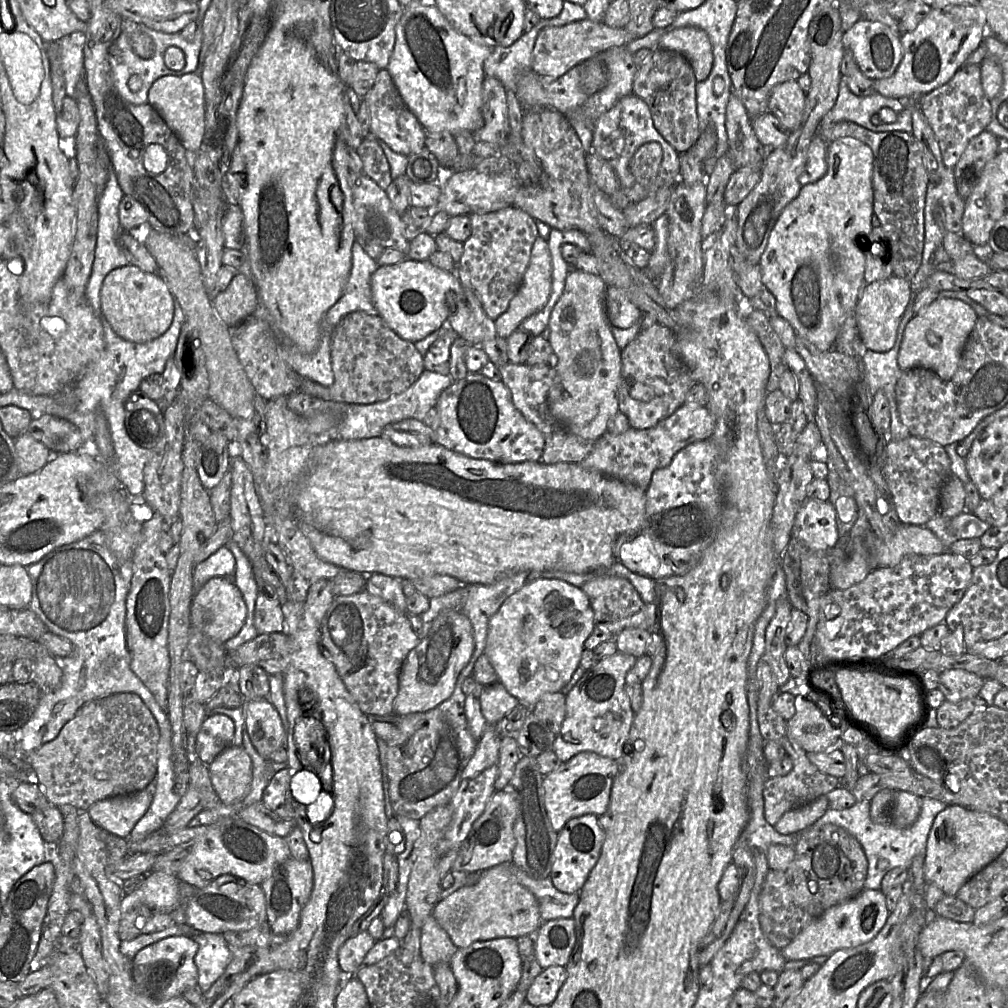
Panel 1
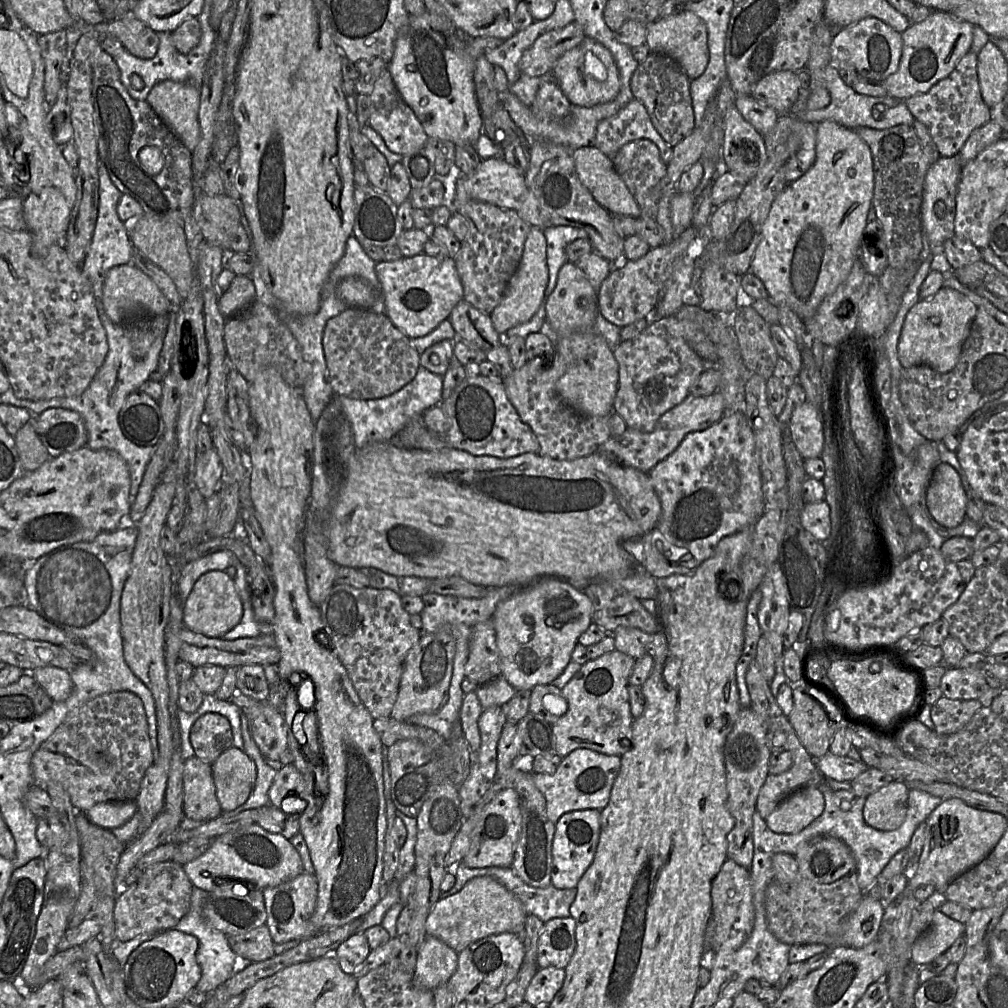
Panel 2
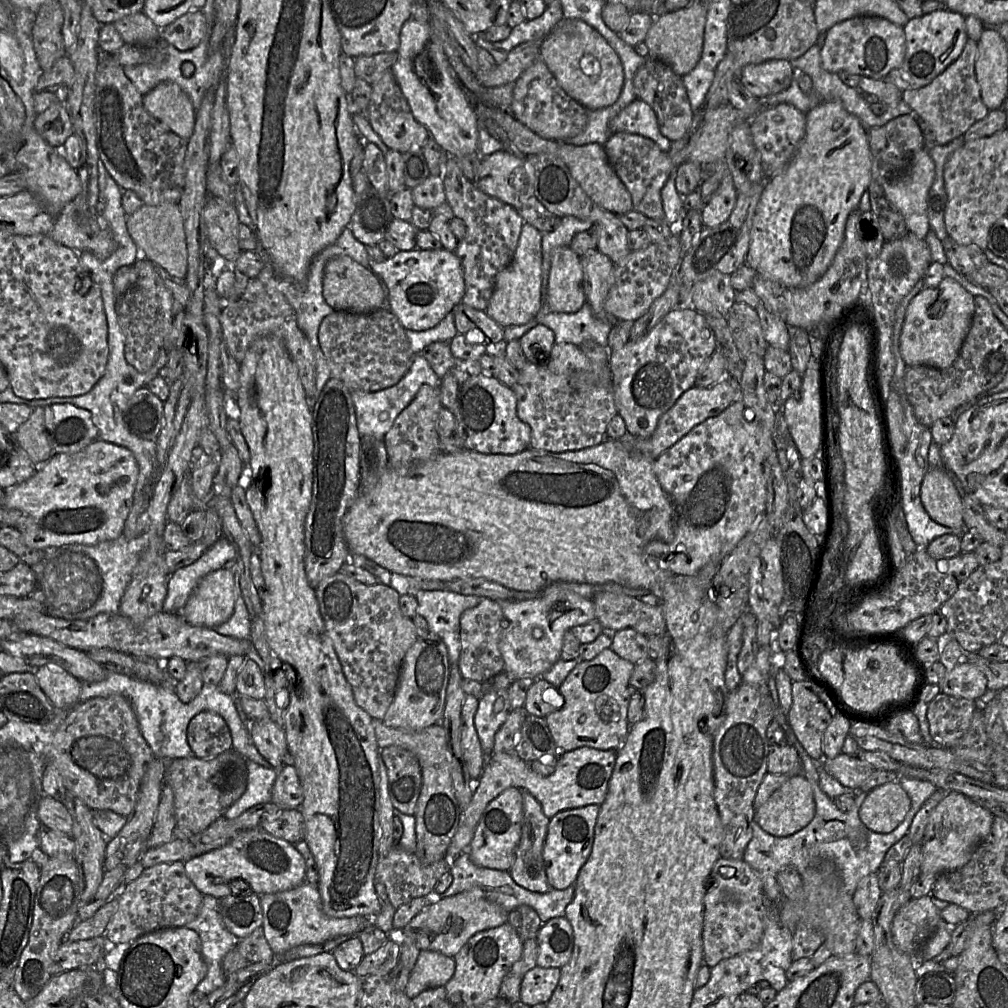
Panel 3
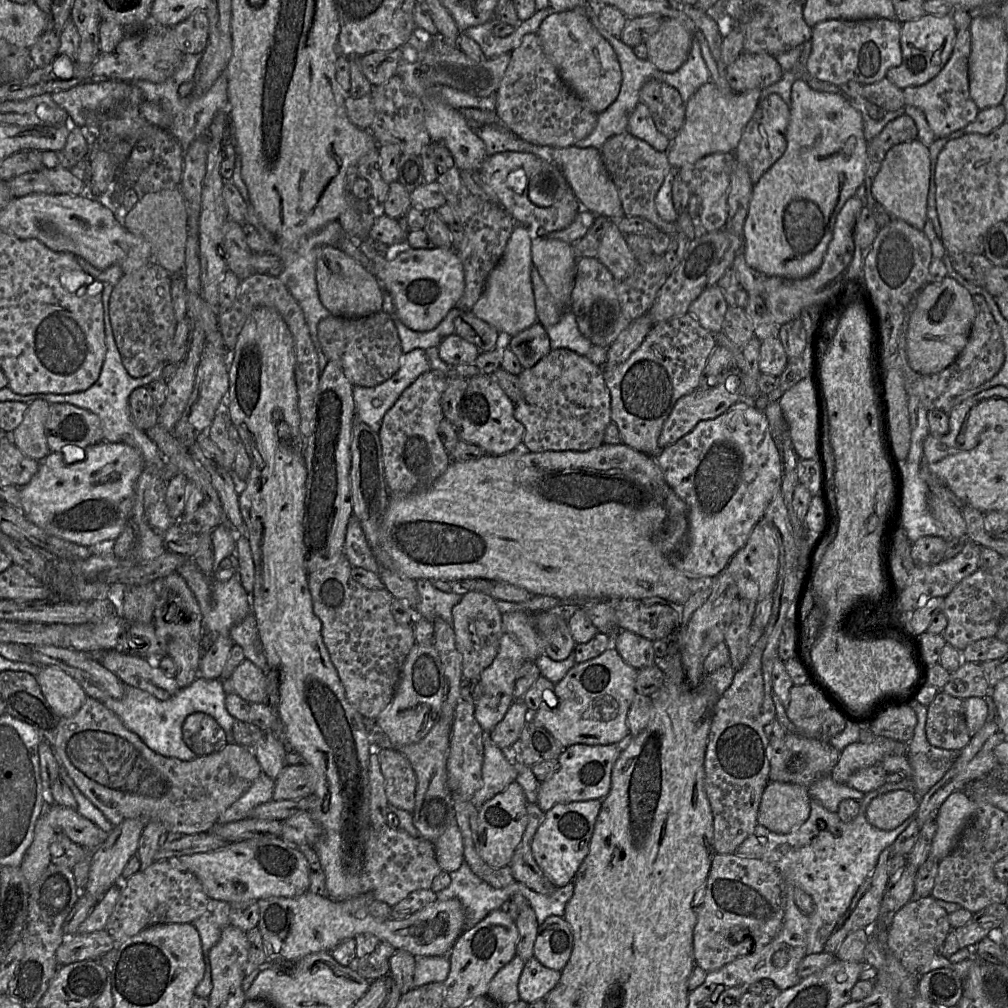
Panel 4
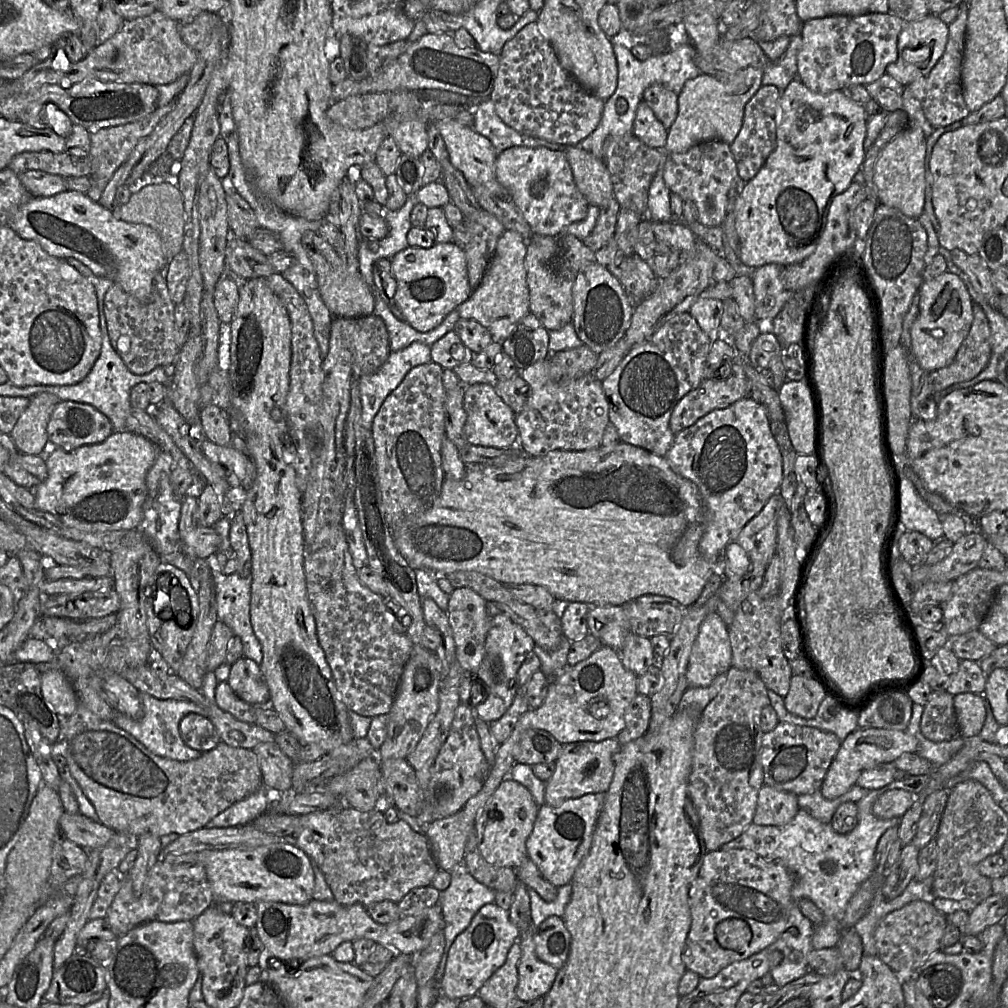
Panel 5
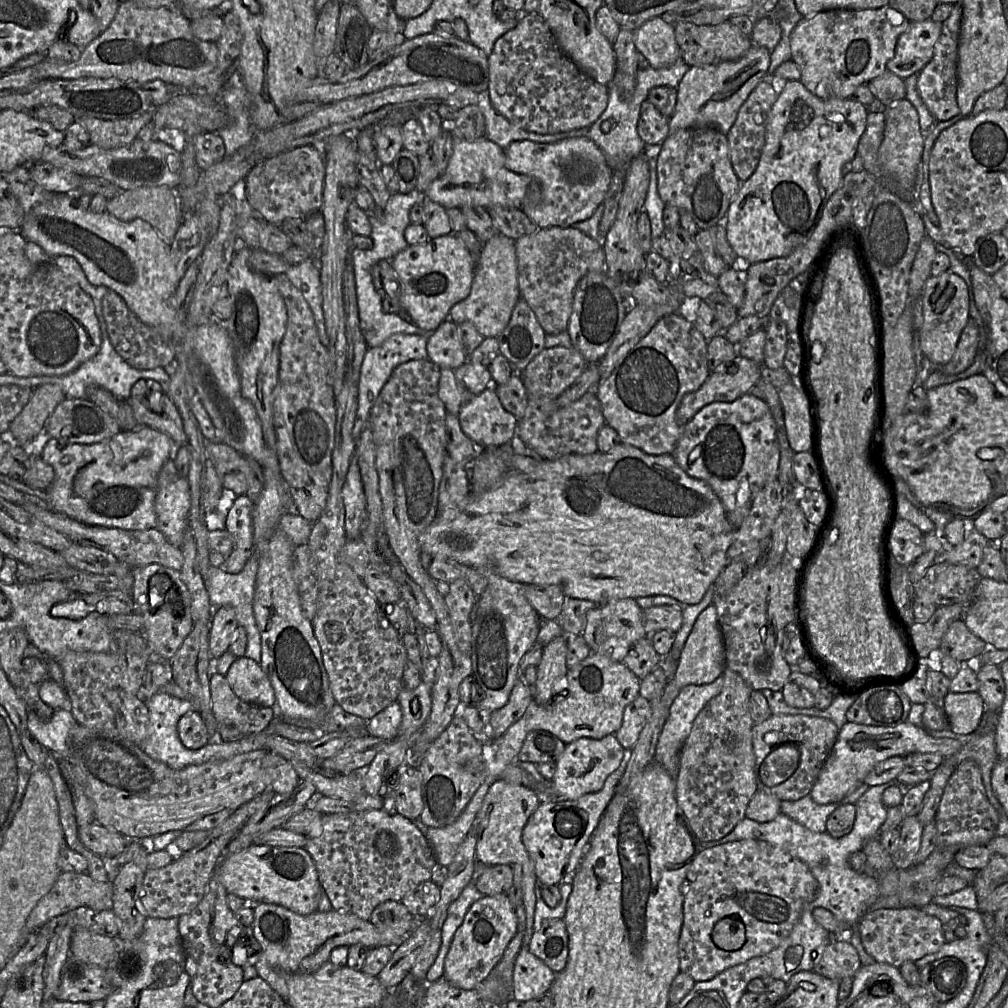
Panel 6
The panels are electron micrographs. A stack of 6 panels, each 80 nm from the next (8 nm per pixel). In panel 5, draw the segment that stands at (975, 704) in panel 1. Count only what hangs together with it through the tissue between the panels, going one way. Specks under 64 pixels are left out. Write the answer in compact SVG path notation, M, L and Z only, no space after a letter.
M933 691L921 718L923 735L933 742L945 742L960 736L954 708L954 696L945 691Z

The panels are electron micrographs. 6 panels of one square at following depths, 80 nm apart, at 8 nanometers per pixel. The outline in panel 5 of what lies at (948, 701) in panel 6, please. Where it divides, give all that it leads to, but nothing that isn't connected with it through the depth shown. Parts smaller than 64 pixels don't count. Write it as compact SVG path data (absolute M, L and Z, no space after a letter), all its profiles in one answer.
M956 694L954 696L954 708L960 735L964 738L978 736L987 714L985 701L981 694Z

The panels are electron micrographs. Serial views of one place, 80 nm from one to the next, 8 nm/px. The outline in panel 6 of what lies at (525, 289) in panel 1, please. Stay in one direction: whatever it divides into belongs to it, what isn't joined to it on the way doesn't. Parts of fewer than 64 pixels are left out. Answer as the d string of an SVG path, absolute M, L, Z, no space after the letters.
M498 233L483 244L475 263L470 294L451 308L448 318L456 324L471 322L484 337L497 338L507 326L519 298L515 240Z

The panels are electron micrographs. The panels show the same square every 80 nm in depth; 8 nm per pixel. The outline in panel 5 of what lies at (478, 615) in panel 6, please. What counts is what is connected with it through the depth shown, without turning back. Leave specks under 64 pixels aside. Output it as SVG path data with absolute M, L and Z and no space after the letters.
M506 614L491 617L490 628L485 641L485 655L474 675L486 686L487 698L474 708L477 717L488 724L500 719L511 706L520 691L518 671L525 658L533 652L535 643L525 630L513 622Z

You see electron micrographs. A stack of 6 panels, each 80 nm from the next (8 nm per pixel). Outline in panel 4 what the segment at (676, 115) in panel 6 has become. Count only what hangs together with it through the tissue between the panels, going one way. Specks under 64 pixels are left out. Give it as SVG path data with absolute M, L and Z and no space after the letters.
M712 81L700 86L685 103L684 124L665 151L671 167L679 169L716 152L734 152L760 98L759 88L725 94Z

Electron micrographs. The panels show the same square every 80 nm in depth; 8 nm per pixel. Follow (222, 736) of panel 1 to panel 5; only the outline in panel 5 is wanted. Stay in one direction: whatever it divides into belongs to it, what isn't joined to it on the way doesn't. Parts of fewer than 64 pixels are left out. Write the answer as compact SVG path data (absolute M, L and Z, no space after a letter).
M200 714L186 715L180 721L179 728L184 743L203 753L214 749L221 742L213 723Z

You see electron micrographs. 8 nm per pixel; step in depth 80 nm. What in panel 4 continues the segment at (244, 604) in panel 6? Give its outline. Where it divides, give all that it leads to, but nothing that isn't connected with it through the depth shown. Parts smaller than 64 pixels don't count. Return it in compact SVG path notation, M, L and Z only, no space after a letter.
M251 593L250 612L241 622L239 622L238 624L234 625L231 628L229 635L234 643L238 644L240 647L243 648L245 657L251 660L259 668L261 668L264 671L264 674L266 676L266 673L268 672L269 669L267 667L265 653L264 653L263 646L258 634L256 619L252 611L252 593Z

